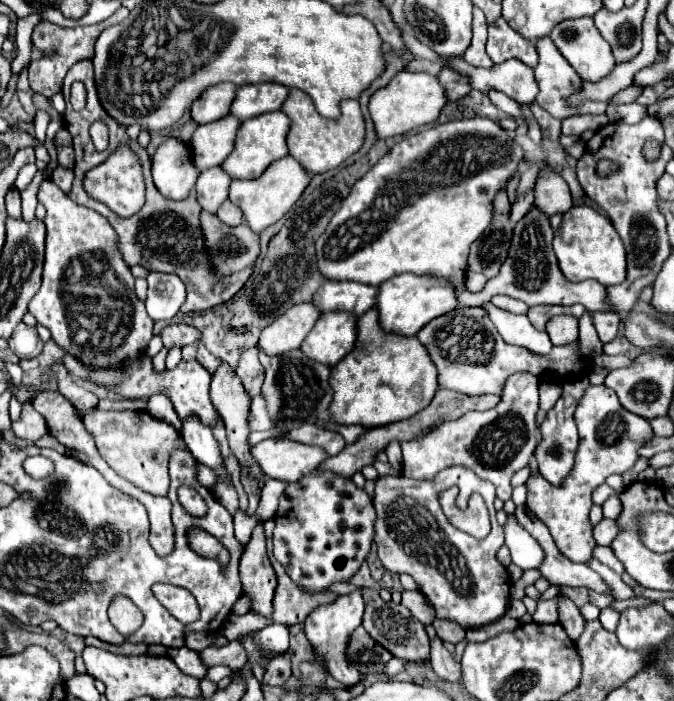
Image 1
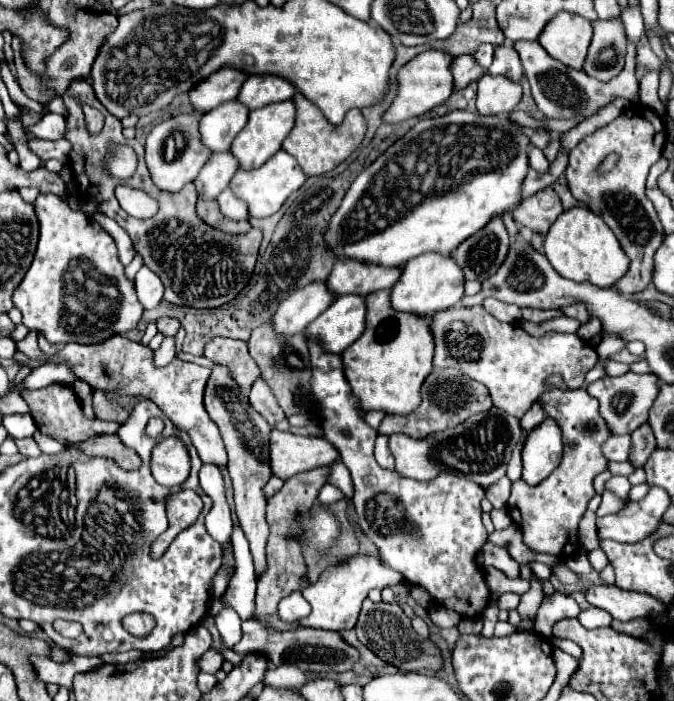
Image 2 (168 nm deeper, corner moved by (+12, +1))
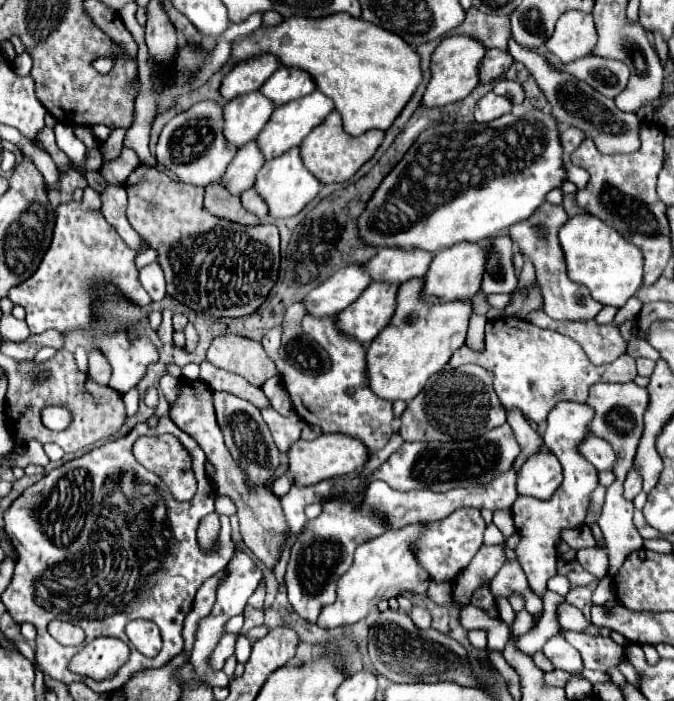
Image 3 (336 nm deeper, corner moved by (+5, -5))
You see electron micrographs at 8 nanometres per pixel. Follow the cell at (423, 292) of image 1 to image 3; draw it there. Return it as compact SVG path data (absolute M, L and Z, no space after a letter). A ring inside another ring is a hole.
M489 237L487 241L479 241L479 243L465 243L463 245L453 245L451 249L443 249L439 251L433 261L431 267L425 275L425 287L423 287L423 299L429 303L447 303L447 301L455 301L455 299L471 299L479 289L481 289L481 279L483 279L483 269L485 269L485 261L487 261L487 253L491 251L491 241L493 237Z

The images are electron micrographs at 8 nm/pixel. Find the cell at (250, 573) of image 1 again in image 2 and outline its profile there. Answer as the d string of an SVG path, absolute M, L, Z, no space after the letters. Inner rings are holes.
M214 367L212 375L206 383L206 393L204 393L204 407L210 415L210 419L218 425L226 453L228 453L228 471L230 479L234 485L234 501L236 501L236 515L238 521L246 533L246 539L250 543L250 553L254 559L254 571L256 577L264 573L264 563L266 563L266 539L268 539L268 525L264 519L264 509L266 509L266 499L262 495L262 487L270 479L270 461L268 461L268 433L270 427L266 419L254 411L254 407L248 403L248 397L242 393L238 383L230 377L226 369Z

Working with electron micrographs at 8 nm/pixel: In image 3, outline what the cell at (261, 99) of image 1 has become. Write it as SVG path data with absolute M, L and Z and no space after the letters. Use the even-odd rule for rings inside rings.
M279 67L259 91L265 97L269 97L275 105L285 105L289 101L295 101L313 93L315 81L311 81L311 75L303 73L303 69Z

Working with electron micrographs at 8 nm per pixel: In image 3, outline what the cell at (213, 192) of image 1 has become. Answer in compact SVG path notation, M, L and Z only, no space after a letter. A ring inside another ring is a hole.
M249 141L247 145L239 147L235 159L229 163L225 175L221 177L221 183L227 187L229 193L241 195L247 187L253 187L255 175L263 167L265 157L257 145L257 141Z

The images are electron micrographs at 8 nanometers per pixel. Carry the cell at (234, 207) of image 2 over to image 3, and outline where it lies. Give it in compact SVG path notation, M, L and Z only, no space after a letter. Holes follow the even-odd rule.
M247 189L243 195L241 195L241 201L243 201L243 207L249 209L251 213L255 213L259 219L263 219L267 215L267 203L259 197L259 193L255 193L255 189Z

